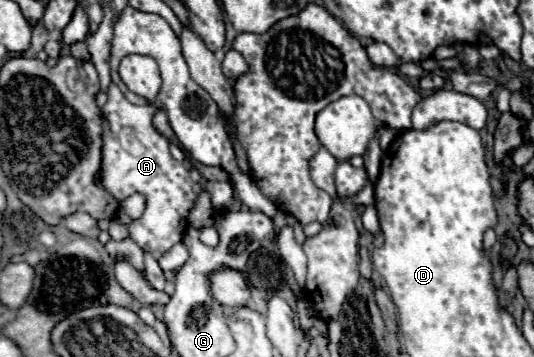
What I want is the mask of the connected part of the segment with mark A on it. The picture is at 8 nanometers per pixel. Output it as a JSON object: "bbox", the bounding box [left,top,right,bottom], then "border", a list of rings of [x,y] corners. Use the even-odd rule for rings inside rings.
{"bbox":[98,83,202,259],"border":[[[112,83],[108,89],[108,101],[102,107],[104,119],[108,127],[102,134],[102,163],[98,171],[98,185],[106,189],[112,197],[122,201],[132,193],[146,195],[146,211],[140,219],[128,225],[130,239],[134,239],[146,253],[154,259],[160,259],[166,251],[170,251],[178,241],[182,241],[186,231],[186,217],[194,207],[194,201],[202,187],[190,179],[188,169],[172,159],[168,151],[168,141],[152,127],[154,113],[148,113],[144,121],[140,121],[140,105],[132,105],[126,101],[122,91]],[[136,113],[136,125],[128,121]]]}

